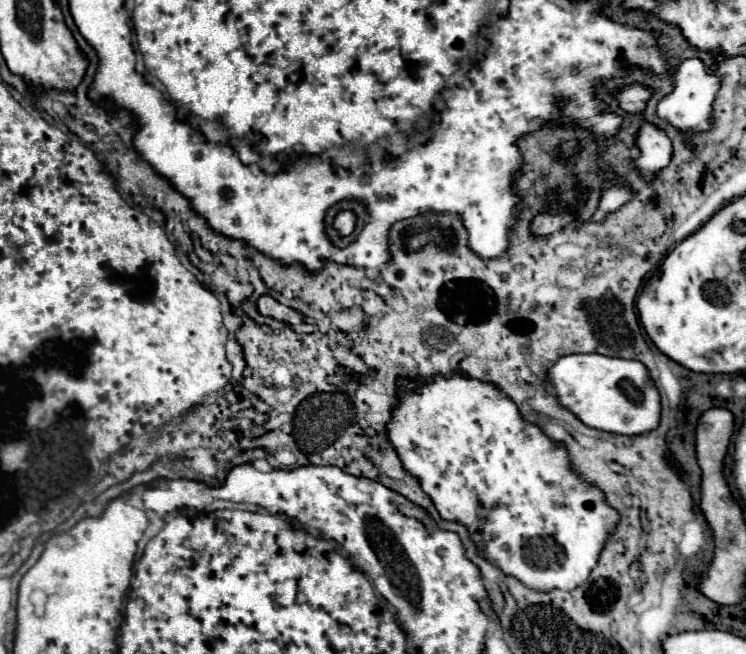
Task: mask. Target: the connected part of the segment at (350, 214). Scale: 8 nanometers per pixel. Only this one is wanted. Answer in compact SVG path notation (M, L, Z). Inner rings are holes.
M346 209L340 211L340 213L336 213L332 227L336 229L336 233L340 237L352 235L354 233L354 227L356 227L356 213L354 211L346 211Z

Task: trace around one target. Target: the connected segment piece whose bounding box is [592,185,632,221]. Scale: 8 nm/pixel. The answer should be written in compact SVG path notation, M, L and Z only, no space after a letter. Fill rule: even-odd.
M618 185L618 187L614 187L614 189L606 189L604 195L602 195L602 199L600 199L600 207L598 207L596 215L592 217L592 221L598 221L598 219L606 217L610 211L616 211L616 209L622 207L630 197L632 197L632 193L630 193L630 189L624 187L624 185Z

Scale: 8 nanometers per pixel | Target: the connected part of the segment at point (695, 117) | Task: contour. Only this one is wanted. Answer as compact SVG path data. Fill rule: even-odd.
M688 59L680 65L680 69L674 75L674 91L658 103L658 115L666 119L670 125L686 131L688 135L706 131L710 129L712 101L716 97L718 87L720 87L720 79L714 75L708 75L700 59Z

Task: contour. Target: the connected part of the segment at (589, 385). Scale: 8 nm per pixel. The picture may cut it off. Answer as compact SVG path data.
M566 355L548 371L558 401L570 409L588 427L618 433L640 435L654 431L660 423L660 393L640 361L628 361L606 355Z

